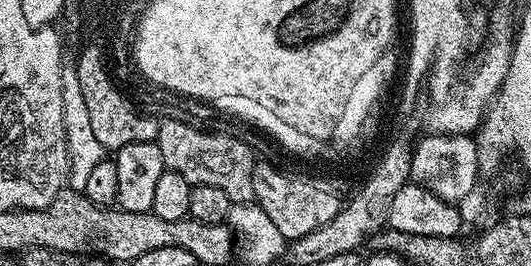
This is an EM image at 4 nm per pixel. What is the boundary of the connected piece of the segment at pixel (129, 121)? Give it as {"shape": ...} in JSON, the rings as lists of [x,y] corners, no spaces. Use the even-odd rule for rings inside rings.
{"shape":[[[89,50],[89,53],[78,53],[75,58],[77,64],[77,79],[79,89],[83,92],[83,101],[87,103],[87,113],[91,119],[91,128],[95,132],[99,144],[107,152],[115,152],[127,144],[139,144],[140,142],[156,142],[158,119],[148,118],[140,114],[132,106],[126,95],[113,91],[109,79],[105,78],[100,59],[97,59],[97,51]]]}

